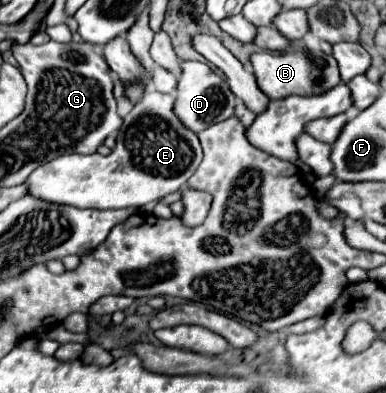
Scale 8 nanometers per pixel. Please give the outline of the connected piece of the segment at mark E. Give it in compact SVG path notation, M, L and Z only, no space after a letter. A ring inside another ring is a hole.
M147 90L143 98L133 106L133 110L123 118L119 128L115 148L109 156L101 154L63 154L49 164L33 170L29 176L29 194L41 200L51 200L57 204L69 204L77 208L141 208L149 202L155 202L163 196L179 192L187 180L195 174L197 166L203 160L203 150L197 140L197 134L183 126L177 118L175 110L175 96L173 94L159 94Z

